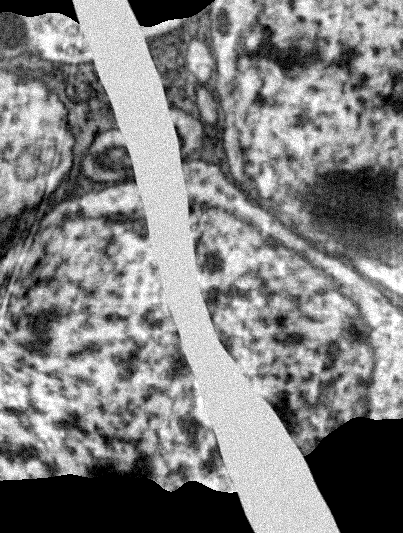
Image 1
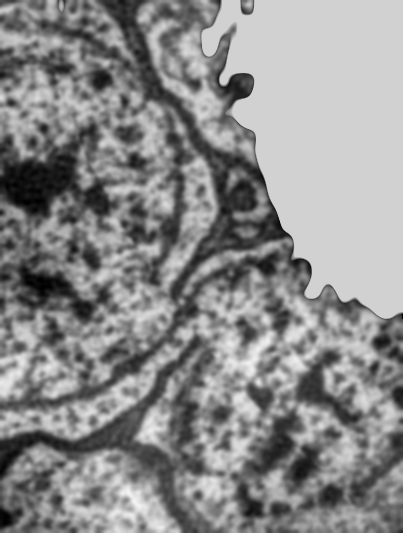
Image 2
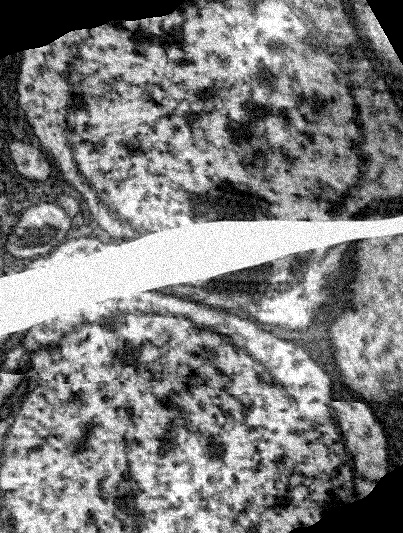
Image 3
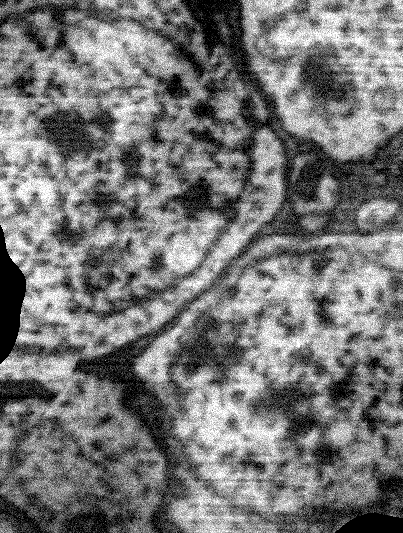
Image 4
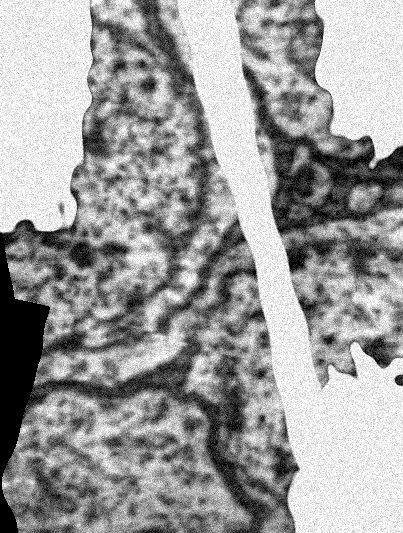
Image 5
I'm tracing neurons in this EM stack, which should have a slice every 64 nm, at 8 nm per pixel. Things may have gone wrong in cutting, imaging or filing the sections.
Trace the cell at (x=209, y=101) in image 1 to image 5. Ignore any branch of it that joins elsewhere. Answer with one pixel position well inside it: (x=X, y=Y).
(x=298, y=213)

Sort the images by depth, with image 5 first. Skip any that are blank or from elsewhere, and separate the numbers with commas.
5, 2, 4, 3, 1

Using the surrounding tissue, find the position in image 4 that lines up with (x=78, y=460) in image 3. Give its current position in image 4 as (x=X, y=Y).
(x=139, y=112)

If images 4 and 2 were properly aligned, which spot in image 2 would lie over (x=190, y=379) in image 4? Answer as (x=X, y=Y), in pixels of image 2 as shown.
(x=186, y=442)

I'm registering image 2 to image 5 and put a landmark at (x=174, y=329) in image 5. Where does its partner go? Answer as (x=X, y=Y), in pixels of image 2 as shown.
(x=171, y=387)

